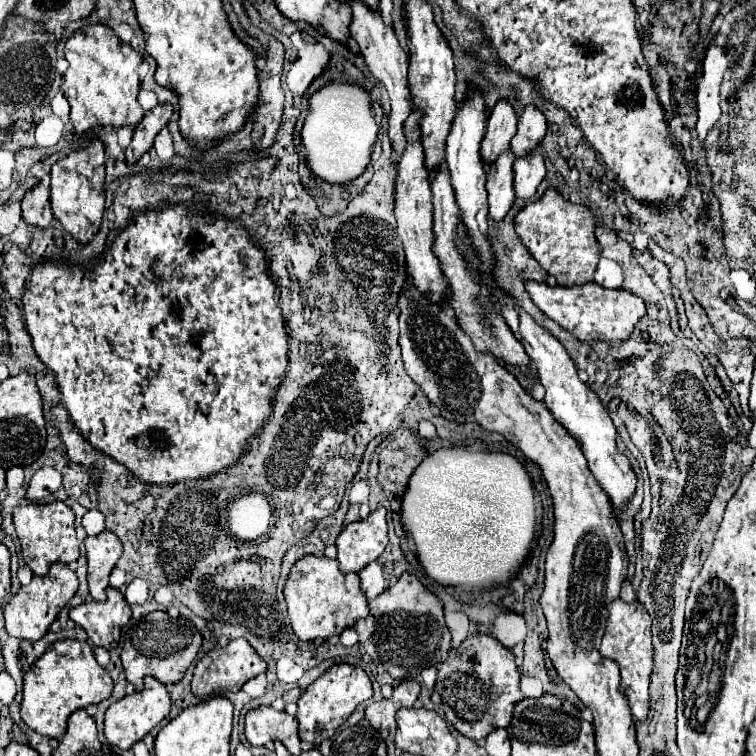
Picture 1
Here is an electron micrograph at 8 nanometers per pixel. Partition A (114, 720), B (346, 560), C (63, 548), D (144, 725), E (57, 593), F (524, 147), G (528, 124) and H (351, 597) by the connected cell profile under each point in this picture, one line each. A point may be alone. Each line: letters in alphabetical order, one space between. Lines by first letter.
A D
B
C
E
F G
H

